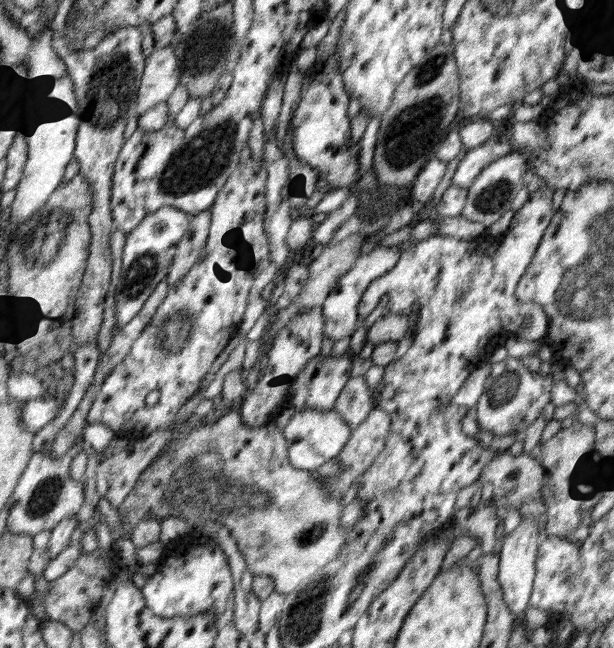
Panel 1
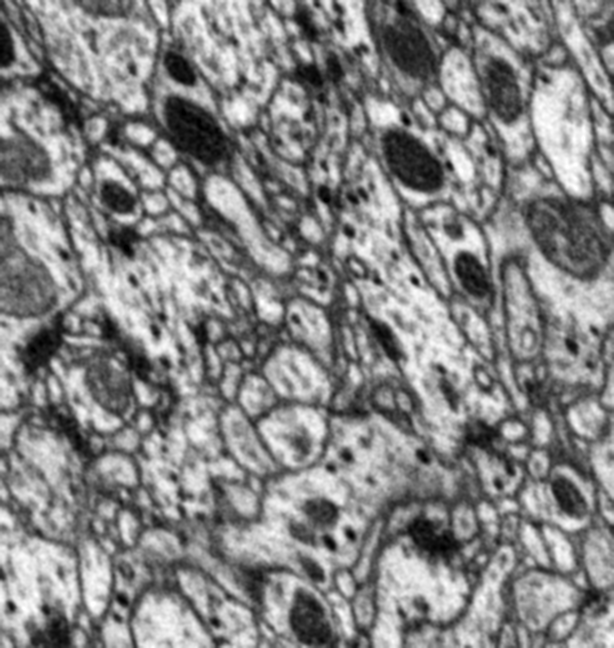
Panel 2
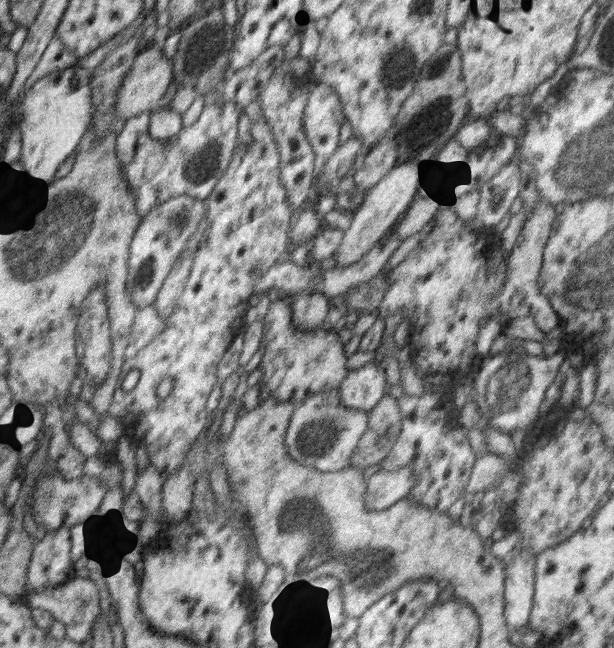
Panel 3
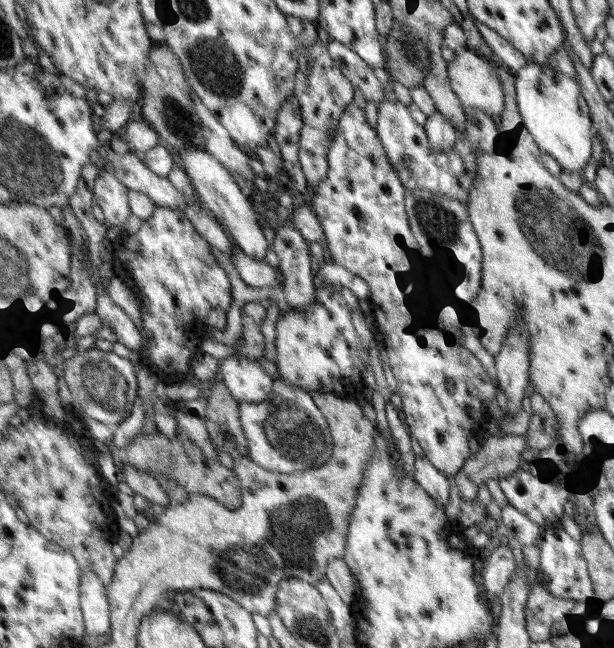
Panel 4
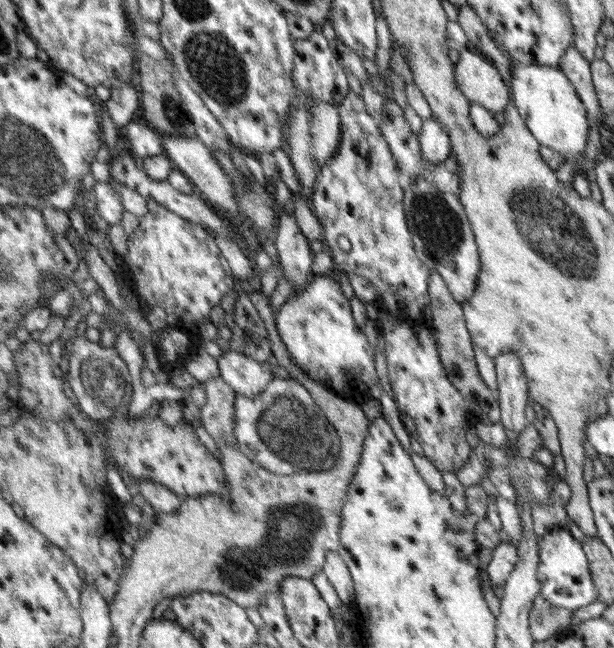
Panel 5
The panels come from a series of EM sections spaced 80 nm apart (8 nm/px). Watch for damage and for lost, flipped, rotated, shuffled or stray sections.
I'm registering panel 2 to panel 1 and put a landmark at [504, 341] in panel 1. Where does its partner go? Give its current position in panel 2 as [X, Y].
[109, 341]

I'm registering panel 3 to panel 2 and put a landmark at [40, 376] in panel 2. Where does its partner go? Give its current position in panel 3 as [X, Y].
[573, 376]

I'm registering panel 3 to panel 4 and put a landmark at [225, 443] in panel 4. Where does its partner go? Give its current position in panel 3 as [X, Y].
[388, 443]

